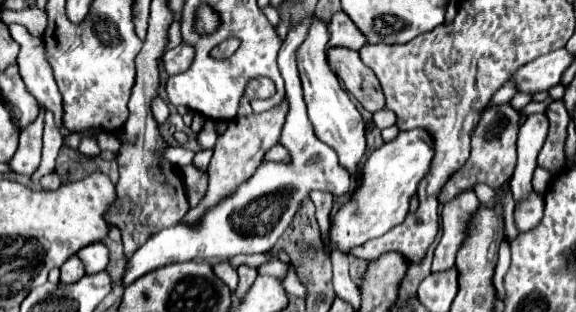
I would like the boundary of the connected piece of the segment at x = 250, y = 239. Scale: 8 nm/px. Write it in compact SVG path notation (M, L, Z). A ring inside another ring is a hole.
M310 18L300 22L300 26L294 26L278 52L278 70L286 82L286 100L288 100L288 114L280 132L280 144L288 150L290 162L264 160L246 182L242 182L230 196L222 198L218 204L208 208L196 224L182 220L176 226L164 228L158 234L154 234L128 260L122 274L124 288L134 280L138 280L140 276L144 276L146 272L152 272L168 264L210 260L210 258L228 260L234 258L236 254L268 252L282 236L282 232L290 226L302 202L310 198L312 190L330 192L334 196L350 192L350 172L344 170L344 166L338 162L336 150L318 140L318 136L314 134L302 98L302 86L296 70L296 46L300 46L300 42L304 40L304 30L308 30L308 22Z

